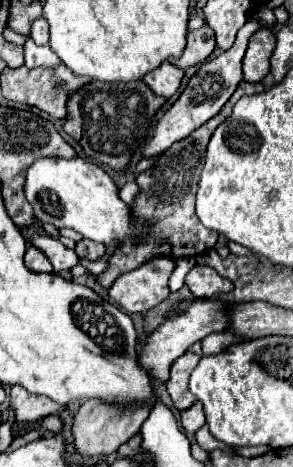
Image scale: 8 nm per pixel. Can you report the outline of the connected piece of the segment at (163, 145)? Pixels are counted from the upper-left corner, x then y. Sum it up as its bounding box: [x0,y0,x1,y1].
[142,20,260,158]

